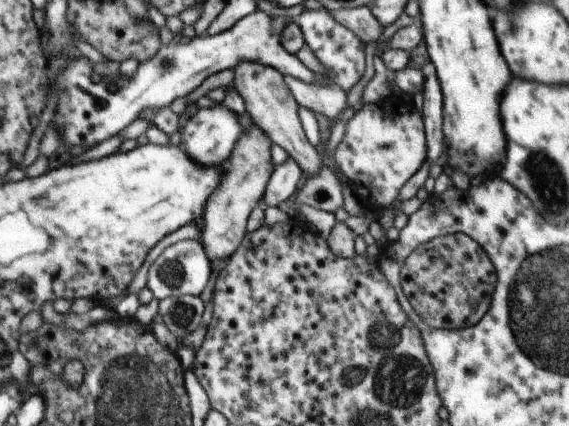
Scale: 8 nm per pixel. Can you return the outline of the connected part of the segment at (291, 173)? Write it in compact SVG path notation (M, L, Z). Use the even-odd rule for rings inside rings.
M292 157L288 158L284 164L274 168L274 172L268 180L268 186L266 186L266 194L264 194L264 198L266 198L270 207L282 207L287 203L288 198L294 195L294 192L297 192L302 174L300 166L296 164L296 160Z

